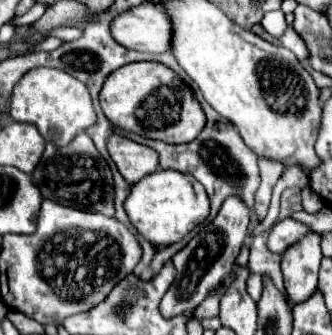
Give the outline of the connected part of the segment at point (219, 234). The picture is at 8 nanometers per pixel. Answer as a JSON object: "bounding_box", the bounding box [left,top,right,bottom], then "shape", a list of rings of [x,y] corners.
{"bounding_box":[160,196,250,318],"shape":[[[228,196],[228,200],[224,200],[224,206],[218,212],[218,216],[208,226],[204,226],[172,258],[172,262],[178,270],[178,276],[160,302],[160,312],[162,312],[164,318],[172,318],[172,316],[178,316],[178,314],[192,316],[194,308],[208,294],[212,294],[220,282],[224,282],[228,278],[228,274],[234,266],[234,258],[238,256],[242,242],[246,240],[248,224],[250,224],[250,208],[238,196]]]}

